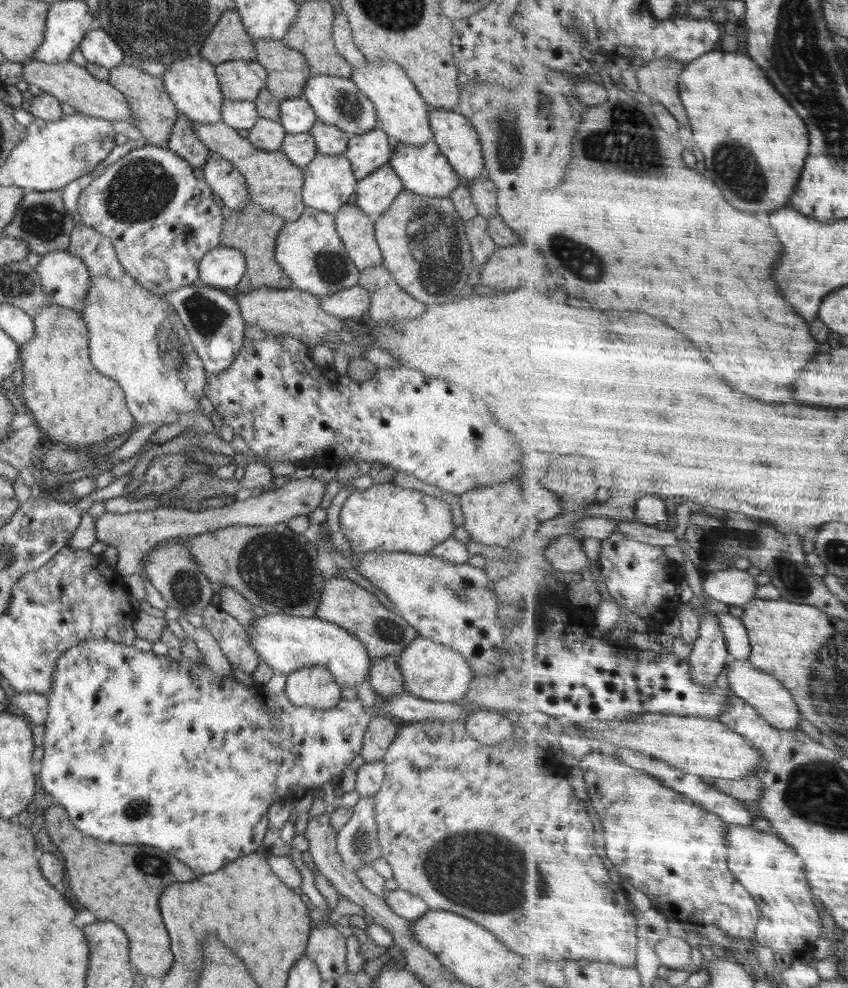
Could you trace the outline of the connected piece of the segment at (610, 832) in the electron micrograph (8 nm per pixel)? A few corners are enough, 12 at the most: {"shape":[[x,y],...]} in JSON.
{"shape":[[610,753],[580,762],[605,856],[652,908],[752,945],[730,823]]}

